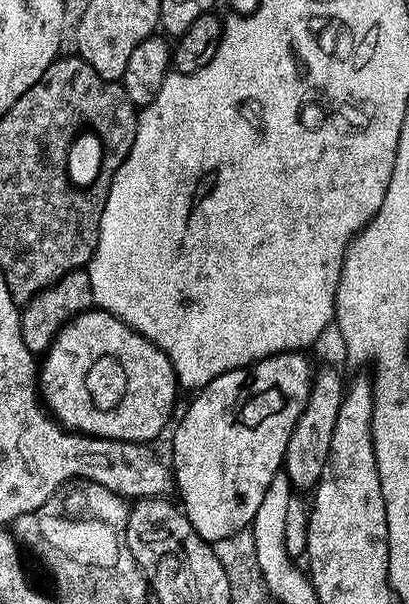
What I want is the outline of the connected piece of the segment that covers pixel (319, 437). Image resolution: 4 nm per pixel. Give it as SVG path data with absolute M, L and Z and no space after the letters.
M322 366L313 371L310 384L310 395L306 401L304 412L300 412L300 420L292 428L292 436L288 440L284 469L293 489L298 492L313 491L320 476L324 472L324 464L328 460L328 444L332 444L332 428L336 428L336 415L340 412L340 404L346 395L347 383L330 366Z

